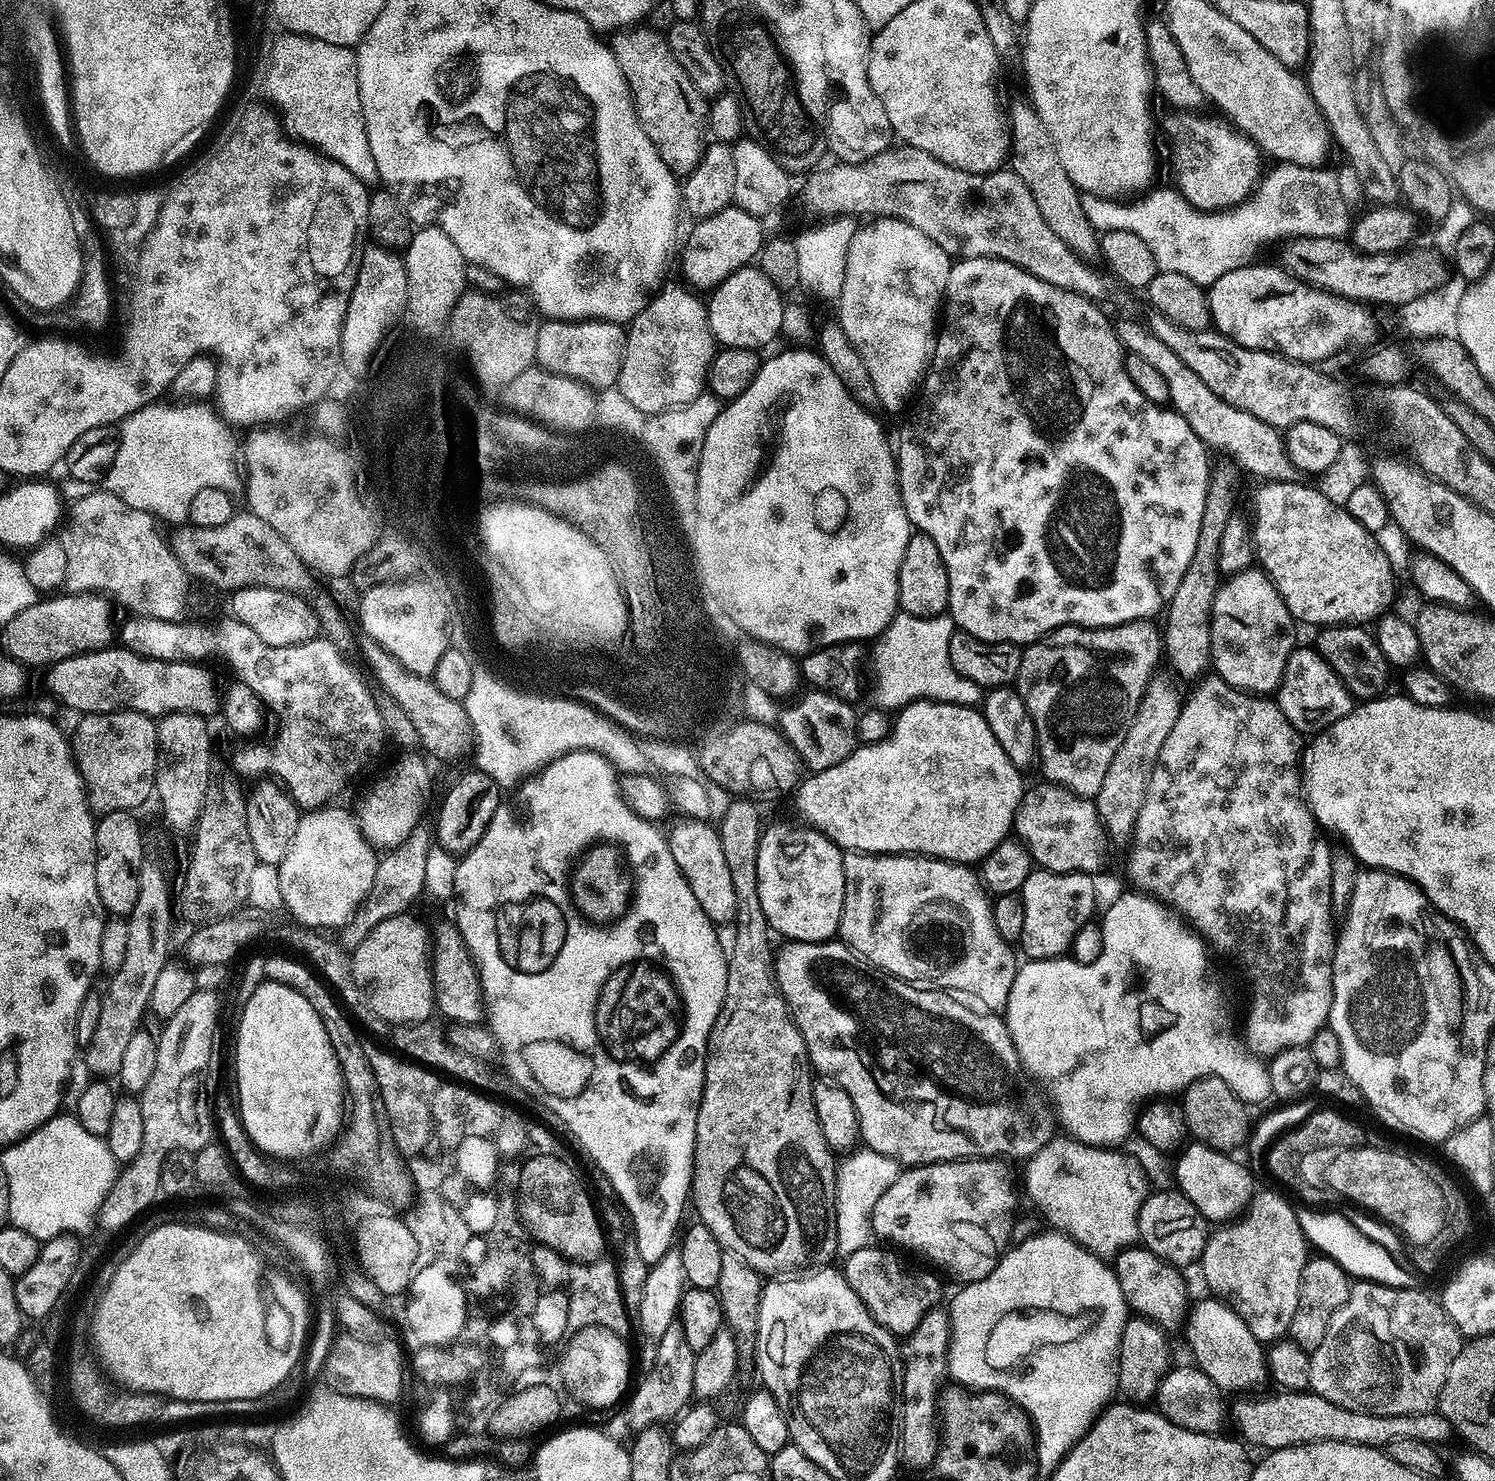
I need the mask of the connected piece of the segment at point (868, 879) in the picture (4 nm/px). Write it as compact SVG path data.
M848 850L844 852L844 877L846 894L838 936L853 952L899 980L965 997L973 996L985 1004L981 1005L989 1013L1003 1013L1008 1004L1010 986L1016 977L1018 959L1012 953L1013 945L998 932L992 913L993 901L979 875L969 865L919 854L873 854Z

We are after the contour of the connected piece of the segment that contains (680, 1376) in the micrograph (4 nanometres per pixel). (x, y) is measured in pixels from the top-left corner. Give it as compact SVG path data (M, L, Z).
M679 1322L667 1327L666 1334L662 1334L655 1341L657 1358L652 1369L644 1375L644 1381L635 1388L627 1401L627 1415L637 1429L650 1427L666 1422L666 1419L675 1418L689 1407L693 1399L692 1387L694 1386L694 1364L697 1352L692 1349L690 1342L686 1342L686 1334Z

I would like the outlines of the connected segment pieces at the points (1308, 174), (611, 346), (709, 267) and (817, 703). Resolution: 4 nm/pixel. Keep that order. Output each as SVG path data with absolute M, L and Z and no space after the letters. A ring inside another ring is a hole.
M1277 163L1269 173L1268 171L1263 175L1263 178L1259 181L1257 188L1253 191L1252 196L1246 199L1243 203L1235 205L1233 208L1221 209L1215 211L1205 211L1195 208L1186 197L1182 195L1175 187L1172 188L1160 188L1157 192L1152 192L1149 196L1144 196L1141 200L1136 201L1134 204L1116 204L1120 202L1112 202L1108 208L1108 212L1112 216L1116 216L1114 220L1115 227L1122 230L1130 230L1134 234L1138 234L1138 238L1142 238L1142 242L1146 242L1146 246L1150 249L1150 254L1154 254L1154 262L1156 263L1159 271L1173 271L1177 274L1184 274L1187 278L1193 279L1194 282L1203 285L1210 286L1218 280L1224 274L1228 274L1232 270L1244 268L1245 265L1251 263L1257 256L1255 256L1262 247L1270 246L1272 244L1282 244L1290 242L1294 239L1300 239L1302 237L1310 238L1336 238L1343 239L1350 231L1352 225L1351 207L1349 207L1339 191L1338 180L1335 173L1327 168L1314 168L1298 166L1294 163L1281 164Z
M553 320L543 321L541 328L535 329L536 334L536 364L547 372L556 372L559 376L569 376L587 384L593 389L608 388L620 379L620 363L624 357L625 329L609 320Z
M735 206L718 210L718 214L697 219L693 224L696 225L693 226L688 241L685 244L683 241L679 253L680 272L685 280L683 283L692 290L717 288L739 268L749 267L759 257L760 248L766 239L764 228L760 225L763 224L761 217Z
M808 690L808 693L793 708L780 716L778 727L799 753L803 767L815 774L842 762L858 746L856 735L857 709L852 709L847 699L831 692Z

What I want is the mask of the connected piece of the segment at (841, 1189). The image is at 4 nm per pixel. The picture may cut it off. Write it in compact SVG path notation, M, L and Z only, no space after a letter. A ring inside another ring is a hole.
M867 1146L845 1155L839 1161L836 1170L836 1251L841 1257L854 1254L854 1250L862 1250L873 1243L872 1215L874 1206L878 1206L878 1198L882 1198L882 1194L886 1194L886 1190L899 1178L901 1171L901 1165L897 1164L895 1160L878 1154Z

